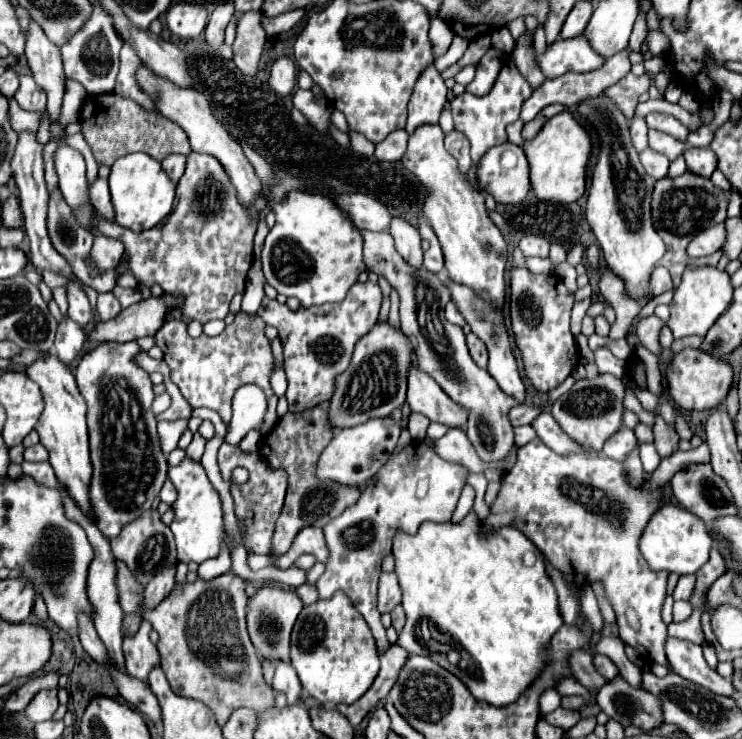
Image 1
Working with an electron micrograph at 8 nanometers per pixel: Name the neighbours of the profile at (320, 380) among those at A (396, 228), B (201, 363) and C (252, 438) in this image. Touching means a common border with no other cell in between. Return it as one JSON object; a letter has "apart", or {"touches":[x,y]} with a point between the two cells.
{"A":"apart","B":{"touches":[261,319]},"C":"apart"}

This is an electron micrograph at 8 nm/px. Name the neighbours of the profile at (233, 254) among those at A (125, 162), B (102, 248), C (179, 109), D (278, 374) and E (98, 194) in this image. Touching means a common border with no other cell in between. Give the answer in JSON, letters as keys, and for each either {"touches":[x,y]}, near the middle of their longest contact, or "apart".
{"A":{"touches":[154,225]},"B":{"touches":[114,238]},"C":{"touches":[226,174]},"D":"apart","E":{"touches":[105,218]}}

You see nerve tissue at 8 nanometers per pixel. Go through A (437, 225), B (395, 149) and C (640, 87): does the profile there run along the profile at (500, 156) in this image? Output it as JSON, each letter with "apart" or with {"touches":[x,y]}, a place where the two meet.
{"A":{"touches":[478,188]},"B":"apart","C":"apart"}

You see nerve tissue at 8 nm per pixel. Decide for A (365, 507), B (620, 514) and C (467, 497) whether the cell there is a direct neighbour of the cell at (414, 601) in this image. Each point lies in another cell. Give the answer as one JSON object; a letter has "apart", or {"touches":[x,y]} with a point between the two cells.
{"A":{"touches":[416,531]},"B":{"touches":[515,529]},"C":{"touches":[462,519]}}

